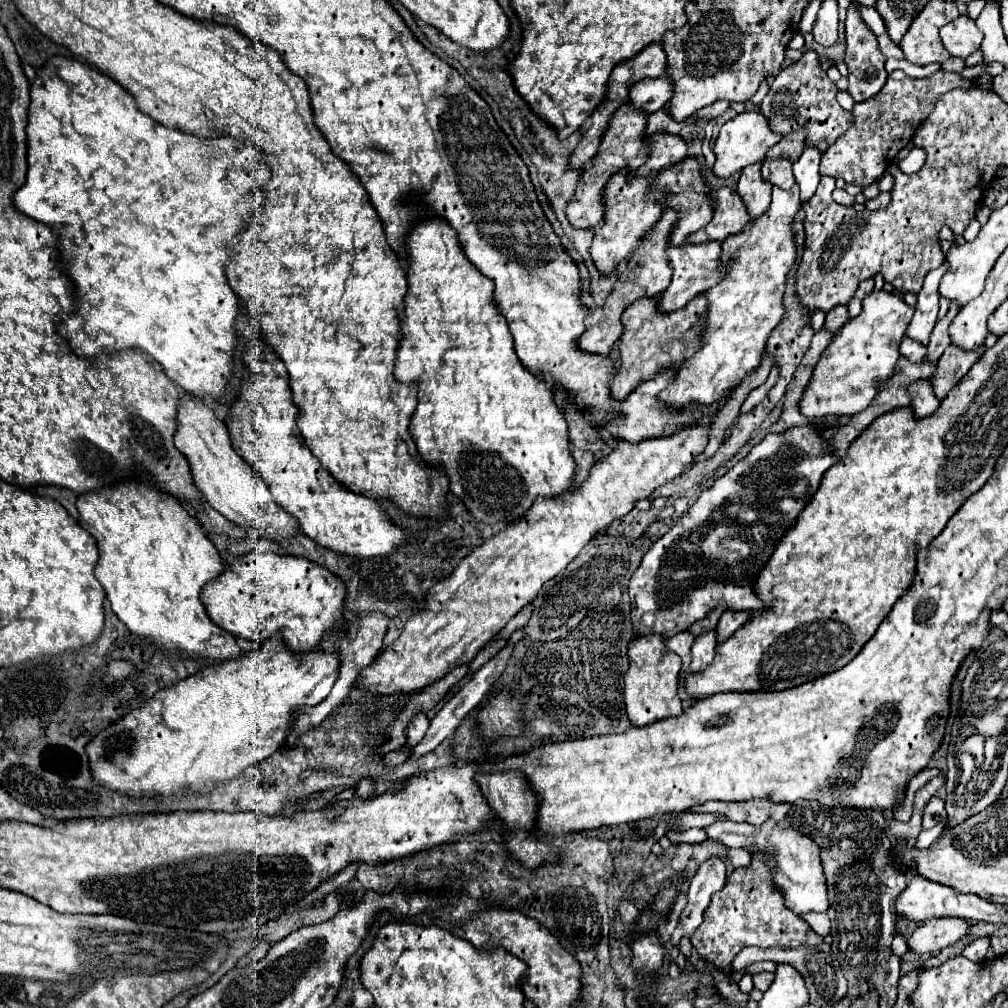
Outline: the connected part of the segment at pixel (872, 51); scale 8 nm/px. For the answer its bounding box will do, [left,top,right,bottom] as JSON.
[843,7,887,101]

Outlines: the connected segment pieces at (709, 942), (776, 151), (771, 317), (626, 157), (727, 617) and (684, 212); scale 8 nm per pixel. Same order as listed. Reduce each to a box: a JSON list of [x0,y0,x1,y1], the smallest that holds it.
[[691,853,821,967],[765,129,805,163],[659,187,801,407],[567,105,649,229],[717,611,749,641],[653,157,713,247]]

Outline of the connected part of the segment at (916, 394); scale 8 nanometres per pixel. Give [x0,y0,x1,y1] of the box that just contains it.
[909,379,939,419]

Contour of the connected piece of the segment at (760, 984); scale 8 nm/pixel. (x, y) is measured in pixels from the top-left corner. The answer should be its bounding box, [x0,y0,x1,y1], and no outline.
[753,971,773,991]

